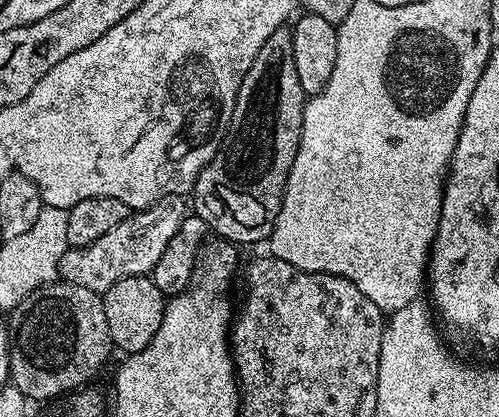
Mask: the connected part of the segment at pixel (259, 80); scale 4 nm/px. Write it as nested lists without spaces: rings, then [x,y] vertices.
[[[281,26],[274,30],[274,34],[270,34],[270,38],[266,38],[266,46],[258,50],[238,90],[232,120],[224,134],[224,143],[190,188],[192,204],[196,207],[193,208],[195,215],[202,217],[219,239],[243,246],[256,244],[259,240],[267,241],[271,237],[278,210],[284,201],[284,187],[288,175],[292,172],[292,163],[300,145],[305,103],[306,93],[298,82],[298,70],[294,70],[292,30],[291,27]]]

